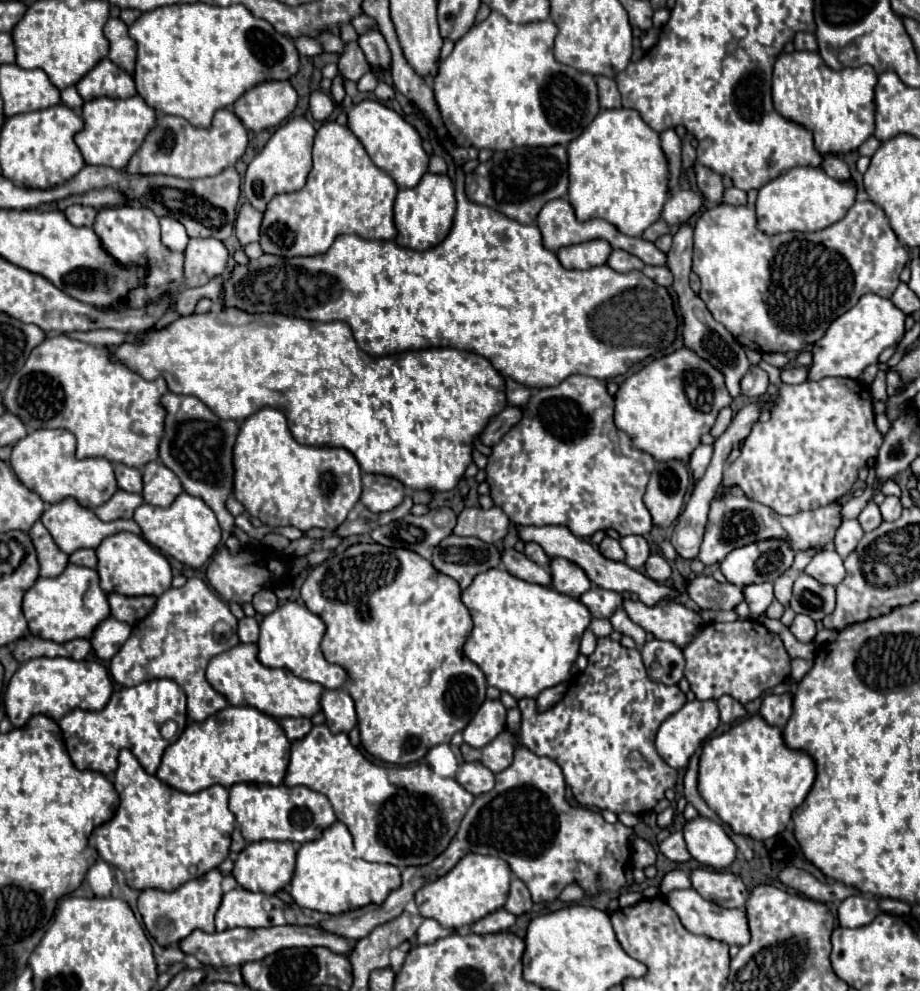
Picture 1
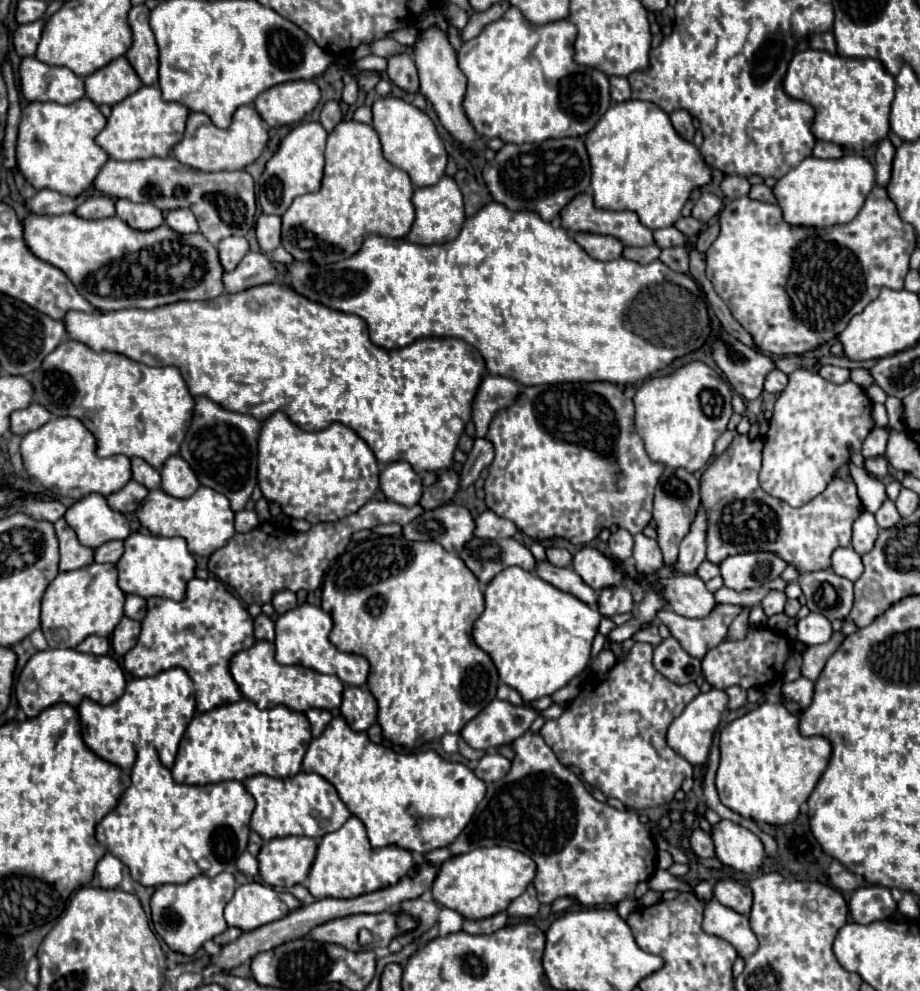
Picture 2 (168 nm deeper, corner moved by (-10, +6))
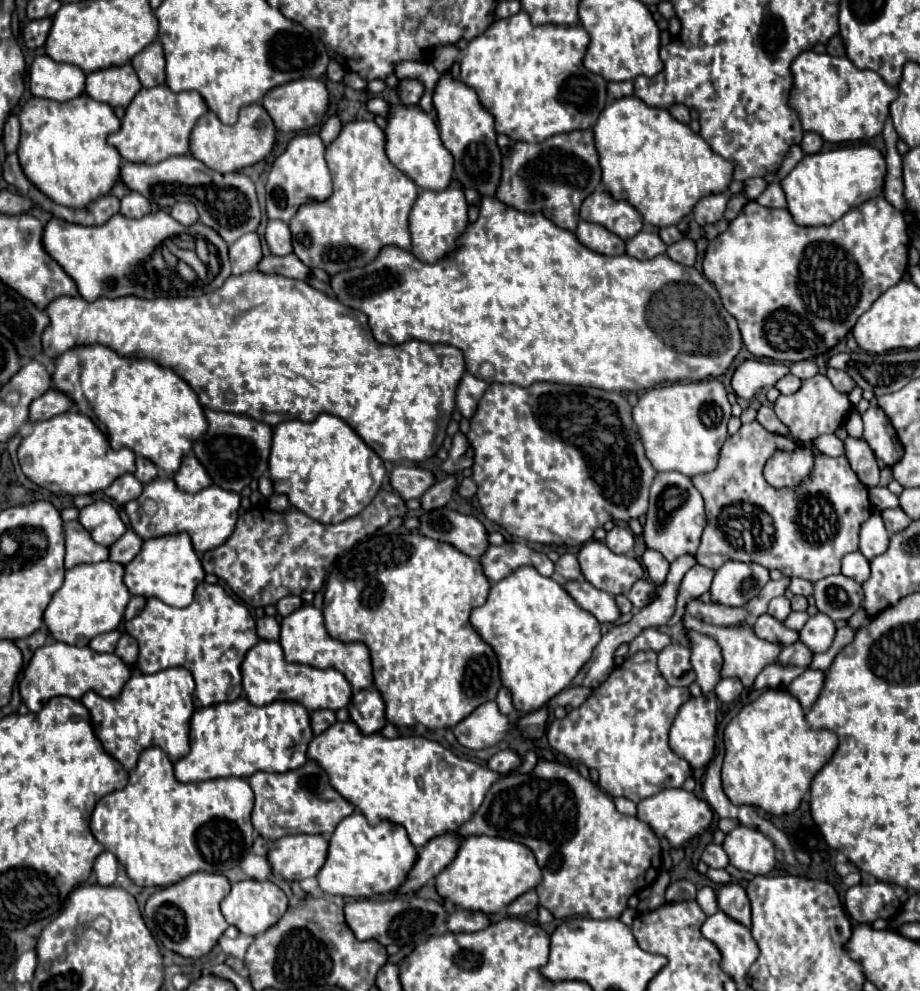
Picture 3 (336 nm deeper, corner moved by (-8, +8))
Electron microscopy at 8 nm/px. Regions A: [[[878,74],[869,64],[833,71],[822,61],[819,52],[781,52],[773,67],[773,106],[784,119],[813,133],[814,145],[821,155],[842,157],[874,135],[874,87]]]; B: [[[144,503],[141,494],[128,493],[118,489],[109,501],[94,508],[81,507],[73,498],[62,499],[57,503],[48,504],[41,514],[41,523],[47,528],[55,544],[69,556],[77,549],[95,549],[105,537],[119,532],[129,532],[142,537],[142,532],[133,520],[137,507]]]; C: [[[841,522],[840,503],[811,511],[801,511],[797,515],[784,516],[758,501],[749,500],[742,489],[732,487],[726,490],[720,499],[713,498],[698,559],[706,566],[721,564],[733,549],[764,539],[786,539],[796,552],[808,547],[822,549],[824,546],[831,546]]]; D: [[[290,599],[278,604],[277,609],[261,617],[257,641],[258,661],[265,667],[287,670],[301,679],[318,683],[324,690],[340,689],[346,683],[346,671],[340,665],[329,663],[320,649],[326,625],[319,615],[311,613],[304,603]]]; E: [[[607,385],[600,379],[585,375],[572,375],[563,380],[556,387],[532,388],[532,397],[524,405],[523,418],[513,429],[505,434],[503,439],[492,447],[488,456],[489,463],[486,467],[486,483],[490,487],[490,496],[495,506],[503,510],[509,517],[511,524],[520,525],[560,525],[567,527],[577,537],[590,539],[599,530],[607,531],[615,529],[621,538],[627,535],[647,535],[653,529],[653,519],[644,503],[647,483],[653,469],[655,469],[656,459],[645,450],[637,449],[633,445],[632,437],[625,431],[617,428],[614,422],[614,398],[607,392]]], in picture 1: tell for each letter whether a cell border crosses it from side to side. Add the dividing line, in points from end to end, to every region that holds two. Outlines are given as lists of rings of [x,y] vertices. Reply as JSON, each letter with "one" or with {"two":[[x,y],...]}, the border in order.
{"A":"one","B":{"two":[[94,510],[102,520],[107,521],[117,518],[132,520]]},"C":"one","D":"one","E":"one"}

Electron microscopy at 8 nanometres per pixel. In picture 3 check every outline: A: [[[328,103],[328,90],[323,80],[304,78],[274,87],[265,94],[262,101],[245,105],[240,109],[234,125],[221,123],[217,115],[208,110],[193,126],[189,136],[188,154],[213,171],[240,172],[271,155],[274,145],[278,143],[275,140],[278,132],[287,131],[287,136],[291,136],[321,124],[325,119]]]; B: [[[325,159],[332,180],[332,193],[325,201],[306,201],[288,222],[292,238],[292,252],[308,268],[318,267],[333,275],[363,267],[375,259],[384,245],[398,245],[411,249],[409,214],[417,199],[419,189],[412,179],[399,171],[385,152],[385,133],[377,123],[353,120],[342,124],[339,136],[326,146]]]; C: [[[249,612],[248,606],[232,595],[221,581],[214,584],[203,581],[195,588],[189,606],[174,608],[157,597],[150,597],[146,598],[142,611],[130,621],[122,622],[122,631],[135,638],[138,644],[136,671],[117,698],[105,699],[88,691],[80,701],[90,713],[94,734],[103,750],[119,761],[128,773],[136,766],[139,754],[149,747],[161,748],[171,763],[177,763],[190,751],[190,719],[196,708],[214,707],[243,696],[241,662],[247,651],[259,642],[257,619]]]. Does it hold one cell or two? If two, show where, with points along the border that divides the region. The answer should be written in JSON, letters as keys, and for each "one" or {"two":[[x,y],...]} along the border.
{"A":{"two":[[260,102],[270,117],[278,131]]},"B":"one","C":{"two":[[136,671],[151,673],[170,666],[183,666],[194,682],[193,704],[196,707]]}}

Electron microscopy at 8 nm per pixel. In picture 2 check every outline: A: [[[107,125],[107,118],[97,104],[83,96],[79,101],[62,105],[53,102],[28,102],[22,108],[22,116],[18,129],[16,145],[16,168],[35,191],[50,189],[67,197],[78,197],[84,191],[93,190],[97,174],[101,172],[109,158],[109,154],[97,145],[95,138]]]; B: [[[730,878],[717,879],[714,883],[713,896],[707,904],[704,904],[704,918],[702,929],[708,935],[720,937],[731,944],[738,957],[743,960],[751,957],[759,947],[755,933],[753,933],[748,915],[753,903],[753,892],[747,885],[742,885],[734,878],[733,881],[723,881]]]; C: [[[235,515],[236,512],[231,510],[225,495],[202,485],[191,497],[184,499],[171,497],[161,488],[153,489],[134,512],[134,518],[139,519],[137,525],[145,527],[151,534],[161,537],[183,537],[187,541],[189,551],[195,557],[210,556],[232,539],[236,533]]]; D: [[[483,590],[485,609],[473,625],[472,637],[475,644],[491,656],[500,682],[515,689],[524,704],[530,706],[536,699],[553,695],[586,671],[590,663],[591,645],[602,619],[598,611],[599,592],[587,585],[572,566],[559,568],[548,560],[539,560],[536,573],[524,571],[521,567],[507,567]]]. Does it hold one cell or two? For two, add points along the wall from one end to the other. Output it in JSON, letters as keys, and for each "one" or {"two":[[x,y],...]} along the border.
{"A":"one","B":{"two":[[714,898],[724,906],[728,906],[747,916]]},"C":"one","D":{"two":[[535,574],[566,592],[597,608]]}}

